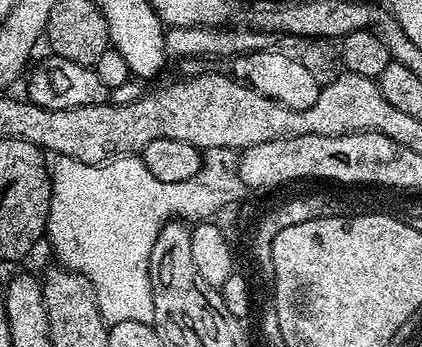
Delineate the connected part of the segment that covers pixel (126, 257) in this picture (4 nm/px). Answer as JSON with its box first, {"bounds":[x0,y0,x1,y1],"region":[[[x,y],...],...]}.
{"bounds":[46,149,243,326],"region":[[[206,149],[198,175],[182,179],[182,183],[162,183],[146,171],[146,163],[139,156],[129,155],[105,161],[103,165],[87,165],[73,157],[57,156],[51,162],[52,198],[48,212],[46,241],[52,244],[61,266],[86,275],[94,283],[100,314],[109,326],[118,323],[146,323],[154,319],[154,295],[150,283],[150,255],[154,243],[165,225],[173,219],[184,223],[200,223],[215,218],[226,203],[243,198],[243,183],[237,158],[230,149]]]}

